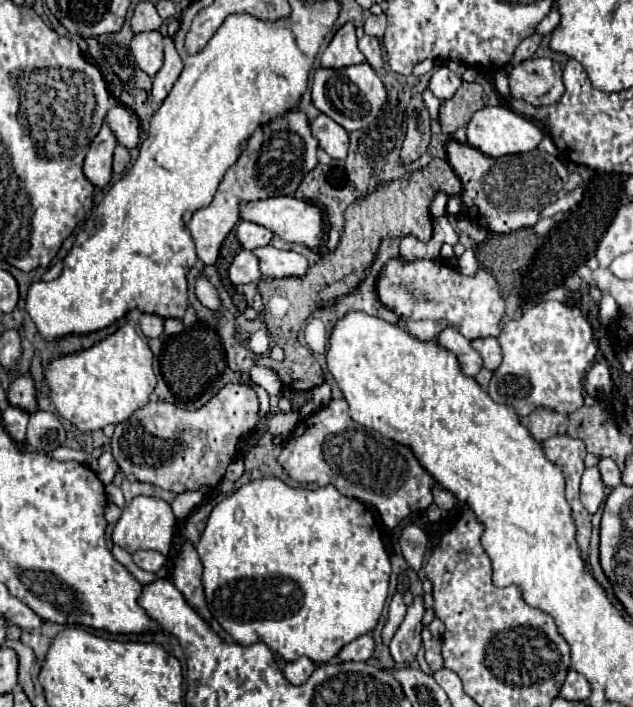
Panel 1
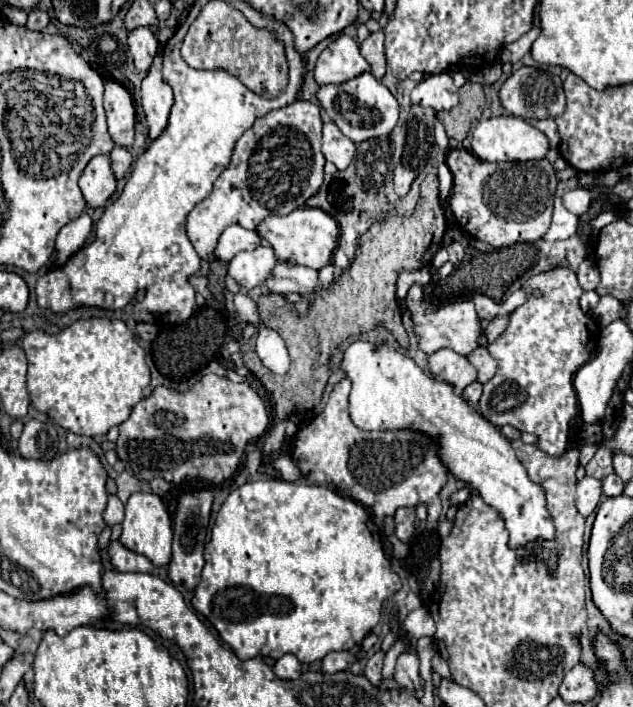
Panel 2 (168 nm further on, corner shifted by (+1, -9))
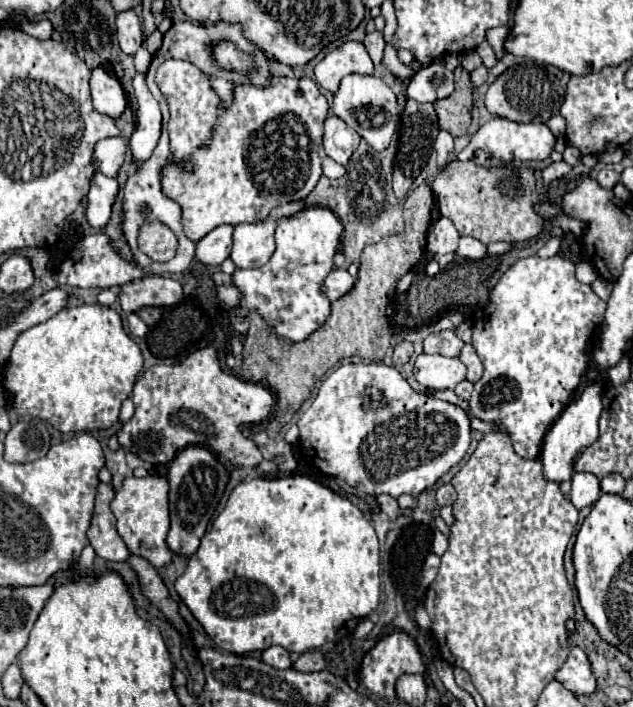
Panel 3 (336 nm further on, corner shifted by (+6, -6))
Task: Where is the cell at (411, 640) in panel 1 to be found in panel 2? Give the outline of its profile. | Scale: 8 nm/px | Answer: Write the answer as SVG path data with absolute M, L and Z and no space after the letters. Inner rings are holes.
M407 651L397 659L397 669L395 669L395 681L409 689L409 691L419 691L421 689L421 677L419 677L419 659L415 651Z

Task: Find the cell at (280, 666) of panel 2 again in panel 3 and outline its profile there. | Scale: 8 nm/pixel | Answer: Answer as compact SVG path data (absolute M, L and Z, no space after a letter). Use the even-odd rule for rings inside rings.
M272 646L268 650L262 652L262 660L272 666L272 668L278 668L278 670L286 670L286 668L292 668L292 660L290 660L290 654L286 648L282 646Z

